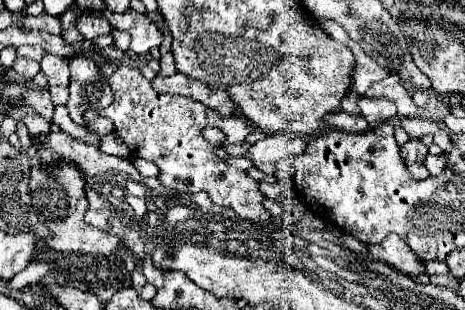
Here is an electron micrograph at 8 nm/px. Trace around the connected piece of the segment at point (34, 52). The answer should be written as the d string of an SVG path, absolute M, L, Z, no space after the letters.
M20 46L18 48L18 56L26 56L26 58L32 58L36 62L40 62L44 54L46 54L46 50L42 50L40 46Z

